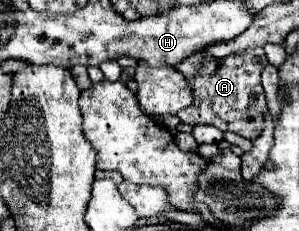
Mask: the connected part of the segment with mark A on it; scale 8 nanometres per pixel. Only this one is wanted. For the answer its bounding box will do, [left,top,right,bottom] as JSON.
[174,47,268,139]

